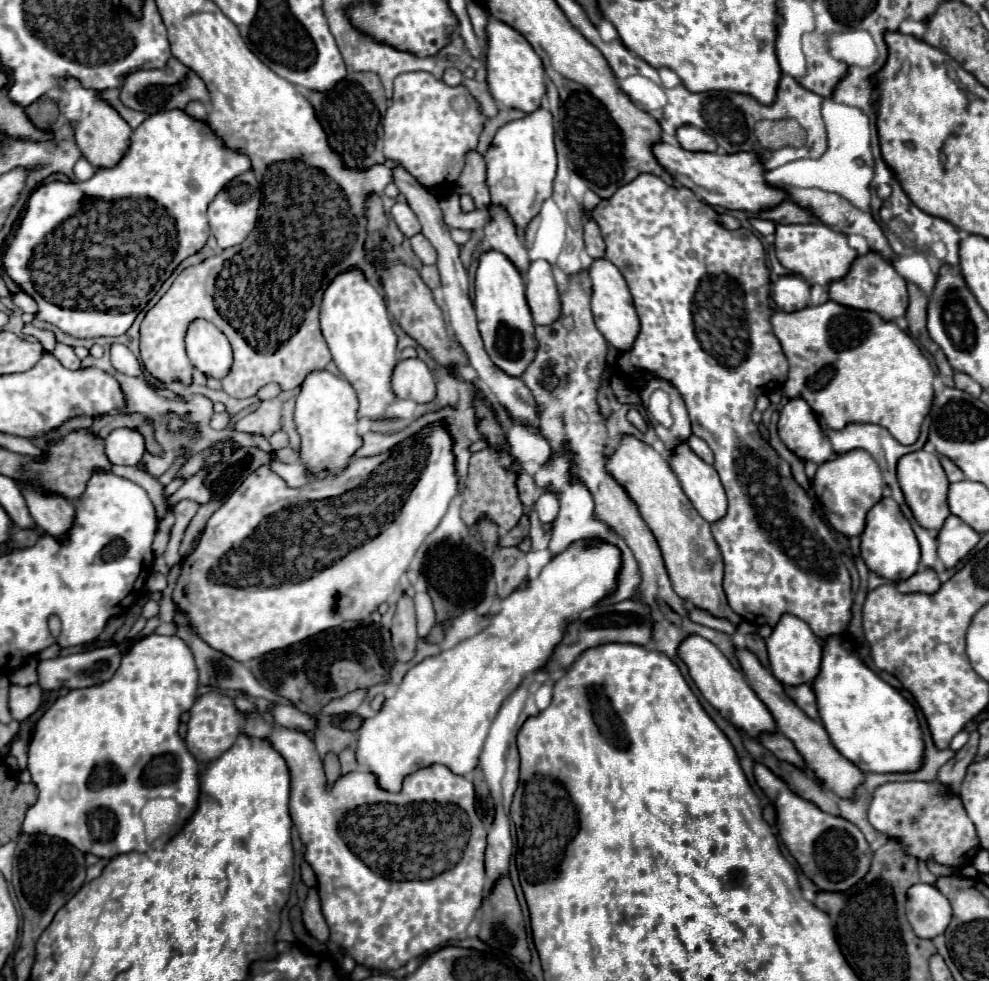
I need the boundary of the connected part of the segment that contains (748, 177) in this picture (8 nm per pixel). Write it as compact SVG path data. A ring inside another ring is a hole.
M668 143L654 145L654 155L660 165L684 187L692 189L702 201L714 207L724 209L742 209L756 213L756 209L768 209L768 205L780 205L780 201L788 199L784 189L768 185L764 173L764 163L758 153L734 153L734 155L718 155L718 153L692 153L682 147L672 147Z

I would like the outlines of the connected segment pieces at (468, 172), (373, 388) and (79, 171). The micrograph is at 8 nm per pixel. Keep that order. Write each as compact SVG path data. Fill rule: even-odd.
M470 151L466 155L466 165L464 165L462 175L456 183L456 193L472 195L478 209L490 207L490 193L488 193L488 187L486 187L484 157L478 155L476 151Z
M354 269L340 273L324 293L320 325L324 339L332 351L334 363L358 393L358 417L384 419L386 407L396 399L396 395L392 393L390 377L392 369L398 365L396 333L388 319L384 297L372 283L364 279L362 271Z
M80 157L78 159L78 163L74 165L74 175L76 175L76 181L86 181L88 177L92 177L96 173L96 169L84 159L84 157Z

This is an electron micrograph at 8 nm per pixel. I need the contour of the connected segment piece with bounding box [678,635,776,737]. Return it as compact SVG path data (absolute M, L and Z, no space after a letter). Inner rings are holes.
M692 635L680 643L678 657L686 663L688 673L700 689L700 693L704 695L704 699L712 707L716 707L734 727L744 729L752 737L756 737L762 731L776 731L776 723L766 705L756 697L756 693L746 683L744 675L738 669L734 669L734 665L720 653L720 649L716 649L716 645L712 645L708 639L700 635Z

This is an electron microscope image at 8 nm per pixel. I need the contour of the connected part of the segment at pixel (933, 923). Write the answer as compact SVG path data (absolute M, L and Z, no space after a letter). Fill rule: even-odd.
M916 883L908 889L906 917L918 937L934 939L946 931L952 919L950 901L934 885Z

